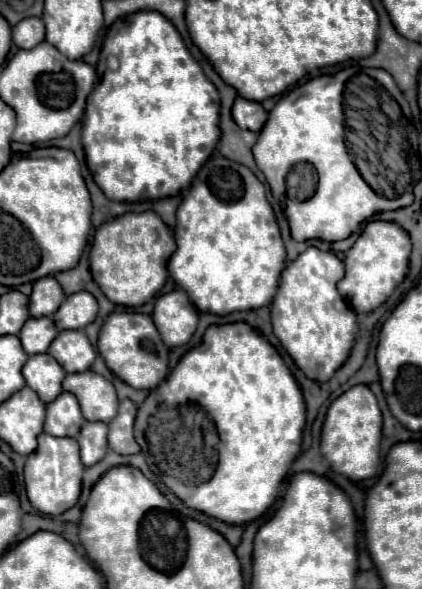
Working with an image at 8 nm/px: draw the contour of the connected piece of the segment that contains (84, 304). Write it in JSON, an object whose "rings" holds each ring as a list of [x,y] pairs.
{"rings":[[[76,292],[66,296],[62,306],[54,312],[58,330],[76,330],[90,324],[98,314],[98,302],[90,292]]]}

